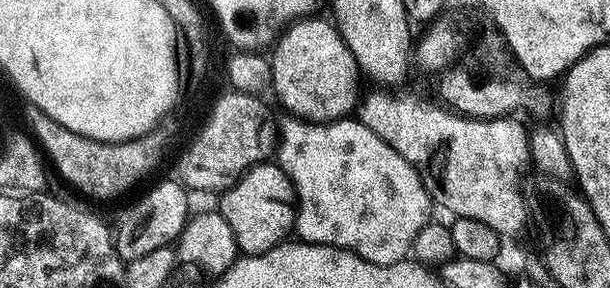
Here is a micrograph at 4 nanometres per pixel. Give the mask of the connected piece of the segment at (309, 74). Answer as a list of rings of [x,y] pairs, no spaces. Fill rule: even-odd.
[[[301,18],[283,29],[270,52],[271,91],[293,117],[317,124],[342,120],[357,111],[361,99],[362,73],[356,67],[354,54],[331,19]]]

